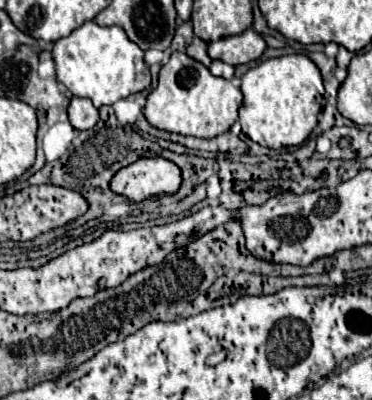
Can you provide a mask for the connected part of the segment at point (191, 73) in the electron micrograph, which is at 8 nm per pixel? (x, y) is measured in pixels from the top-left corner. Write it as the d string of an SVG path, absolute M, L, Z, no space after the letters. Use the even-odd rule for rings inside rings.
M174 51L170 61L160 69L156 89L152 89L146 99L144 117L156 129L212 139L228 131L238 119L238 107L242 105L240 83L237 77L214 77L200 61L188 57L186 53Z

